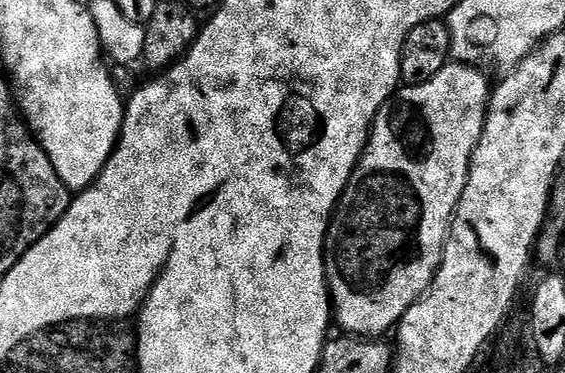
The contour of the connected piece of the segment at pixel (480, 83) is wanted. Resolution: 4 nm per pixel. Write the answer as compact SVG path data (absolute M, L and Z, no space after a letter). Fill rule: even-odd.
M451 61L432 81L401 88L403 121L410 123L418 118L426 126L426 148L415 159L394 128L395 104L385 103L378 110L362 160L334 209L326 234L326 280L330 286L332 315L343 332L359 337L382 337L385 331L393 332L404 313L408 313L411 305L432 285L442 263L458 202L466 188L470 158L484 133L492 82L482 71L485 70L478 65Z

